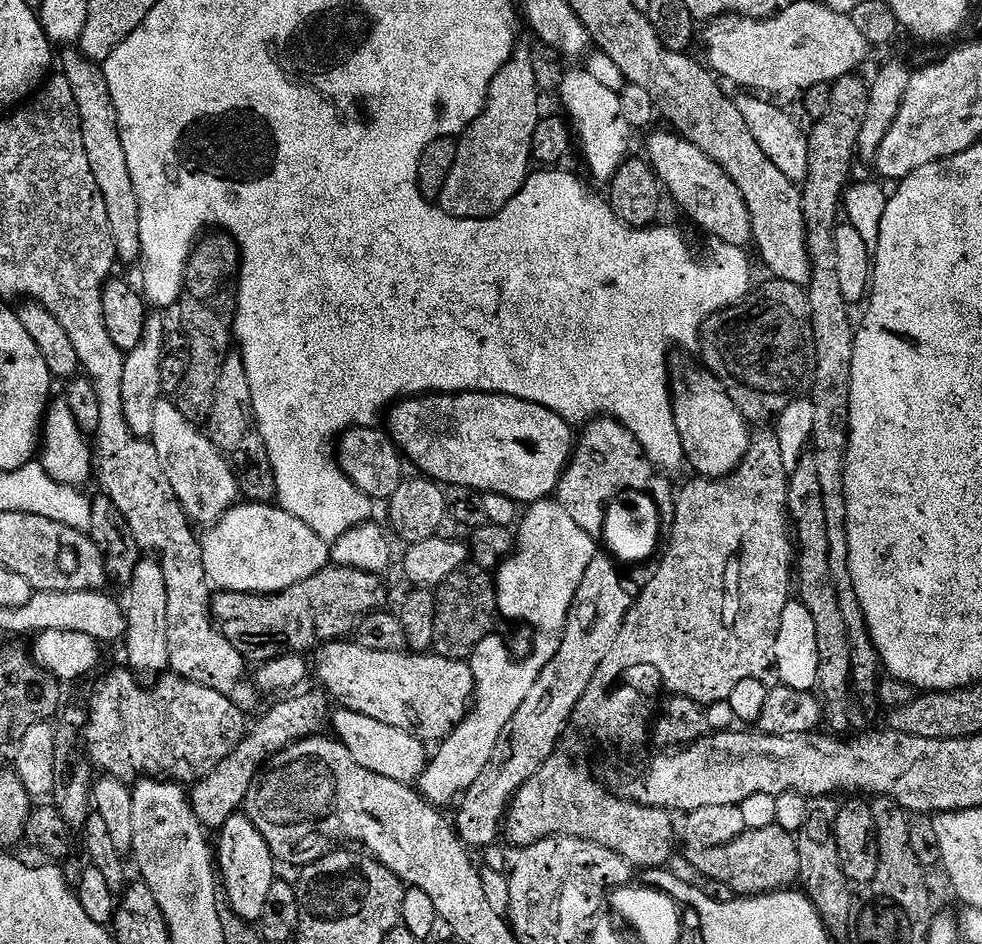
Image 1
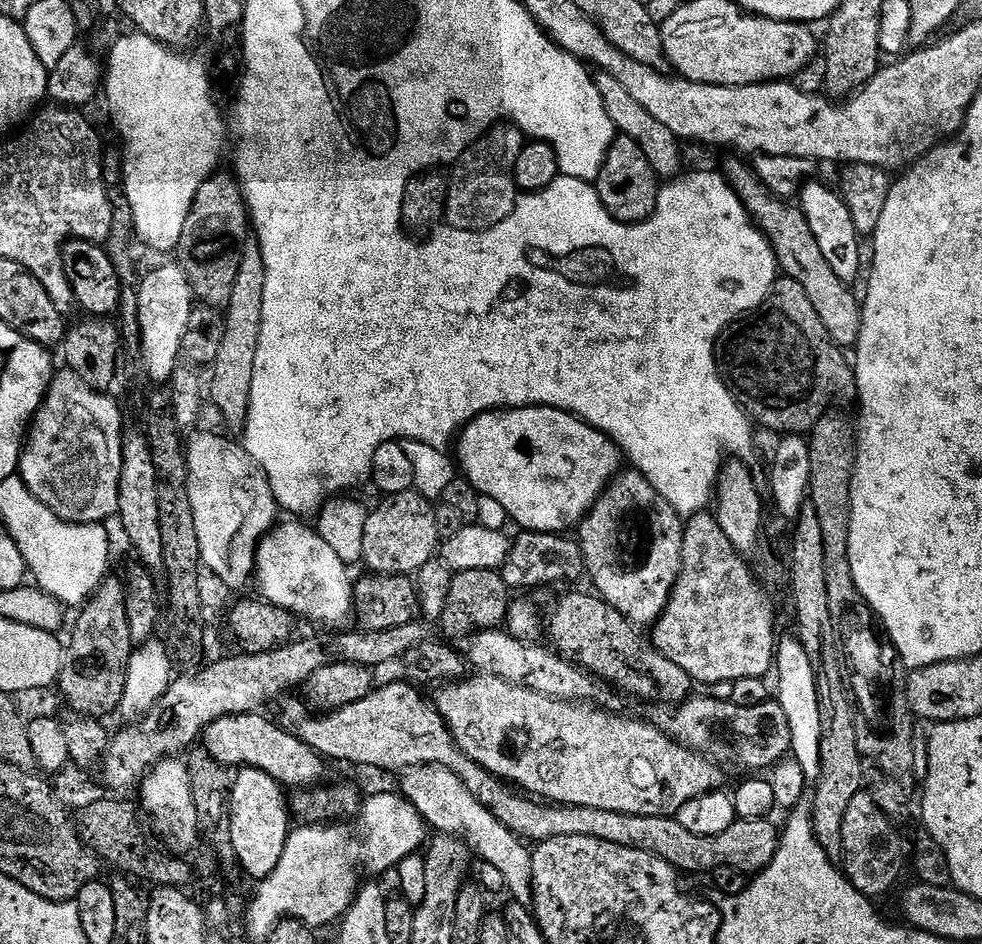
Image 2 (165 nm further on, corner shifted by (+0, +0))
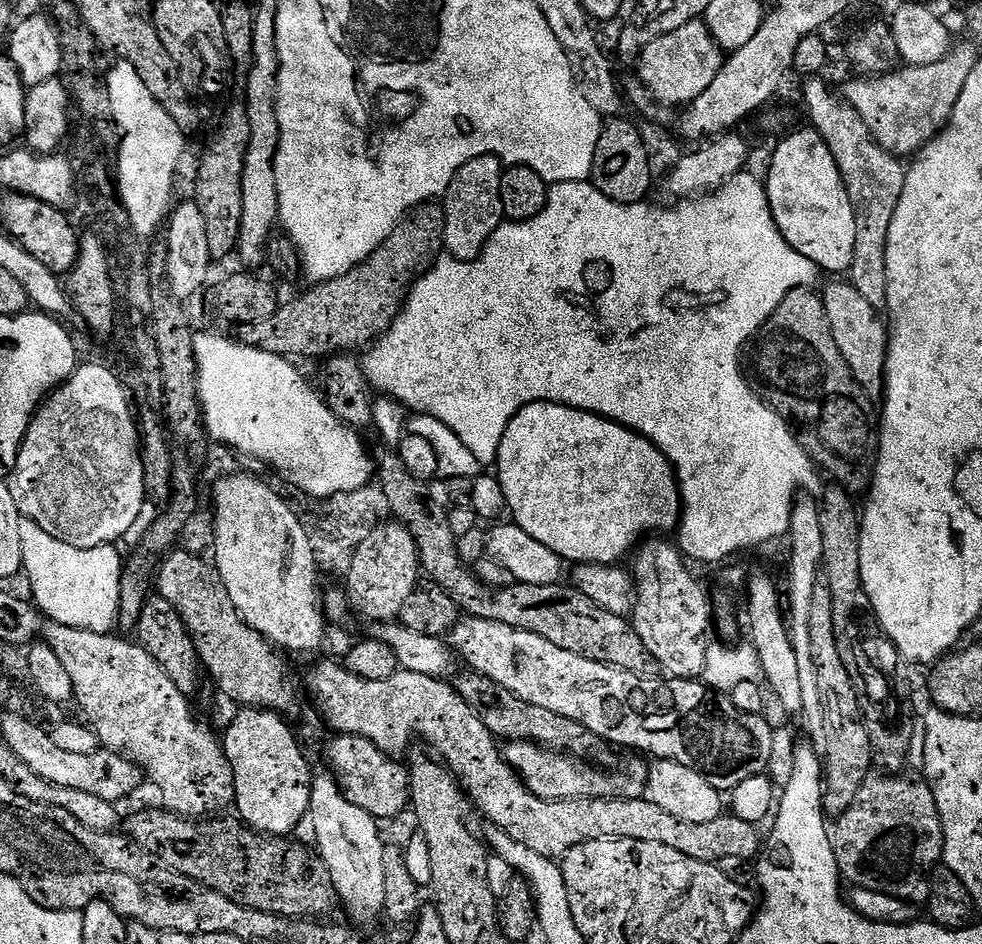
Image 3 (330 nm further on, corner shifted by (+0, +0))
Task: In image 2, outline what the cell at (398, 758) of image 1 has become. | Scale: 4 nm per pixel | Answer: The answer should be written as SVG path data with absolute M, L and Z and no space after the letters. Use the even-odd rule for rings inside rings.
M423 764L421 768L407 769L400 778L399 791L404 798L408 799L418 809L429 829L446 836L459 836L475 855L477 852L481 856L479 859L483 863L493 864L497 870L502 870L504 887L509 893L512 891L511 899L515 903L531 905L532 853L529 845L521 837L513 834L506 826L502 826L502 822L498 822L498 818L494 818L490 809L478 803L474 794L470 794L470 790L466 790L466 786L462 782L462 778L458 778L458 774L454 774L437 764Z

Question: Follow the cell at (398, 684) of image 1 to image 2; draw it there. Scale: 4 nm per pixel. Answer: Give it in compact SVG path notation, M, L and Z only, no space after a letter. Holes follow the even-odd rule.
M487 674L469 675L455 684L443 685L437 692L436 709L458 747L471 760L492 776L556 806L573 804L618 814L675 817L686 802L725 787L723 767L684 744L677 744L651 722L627 720L616 716L620 714L615 711L601 710L587 702L555 700Z

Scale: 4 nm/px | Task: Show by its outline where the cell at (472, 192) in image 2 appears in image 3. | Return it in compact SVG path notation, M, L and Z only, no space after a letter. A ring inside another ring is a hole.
M497 156L474 158L454 174L454 182L442 198L444 252L454 260L477 260L486 242L505 219L502 206L502 174L505 165Z

